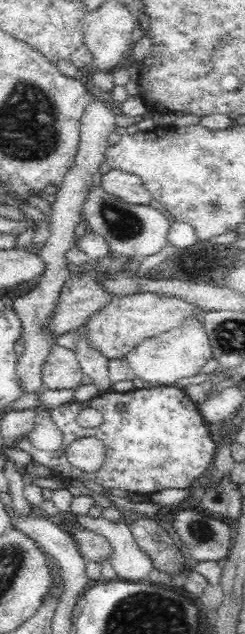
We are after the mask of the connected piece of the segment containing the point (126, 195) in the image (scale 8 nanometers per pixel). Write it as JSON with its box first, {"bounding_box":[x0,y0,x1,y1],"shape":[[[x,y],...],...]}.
{"bounding_box":[100,169,153,205],"shape":[[[118,169],[102,175],[100,186],[108,194],[134,205],[146,205],[153,199],[140,177]]]}

